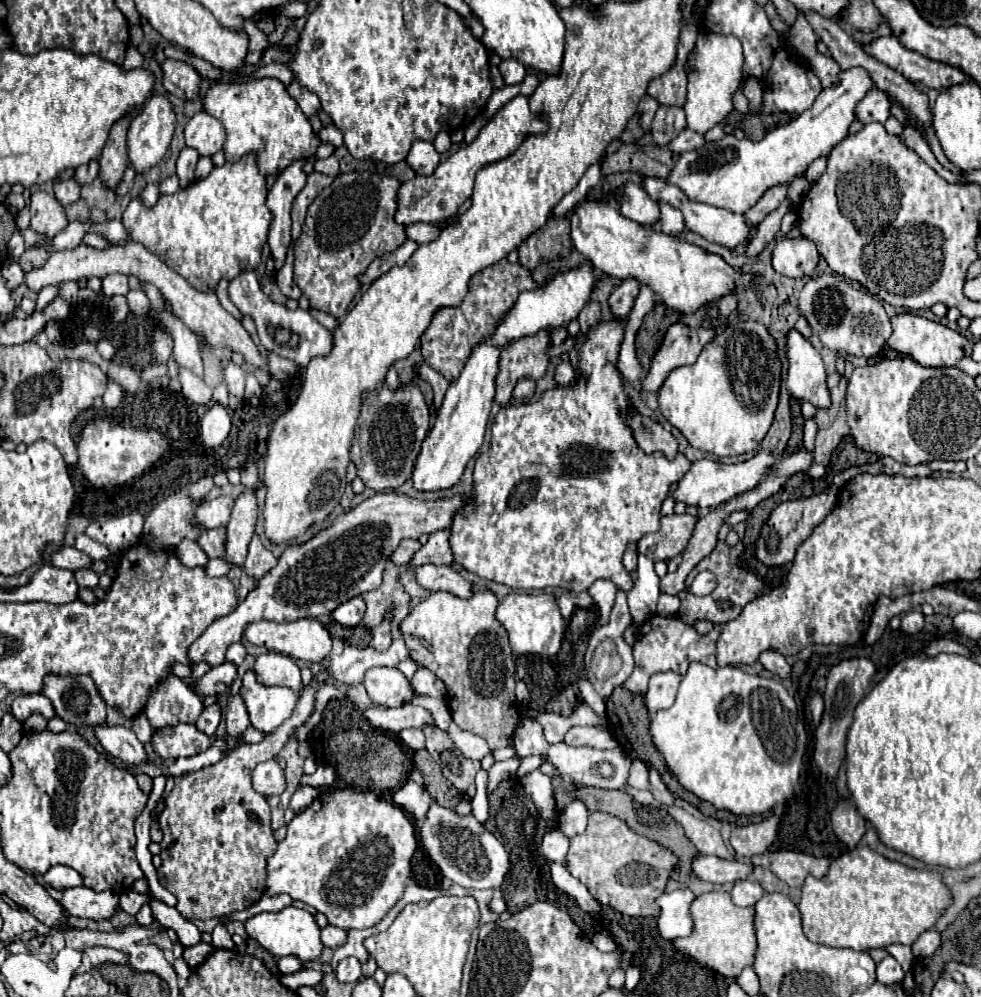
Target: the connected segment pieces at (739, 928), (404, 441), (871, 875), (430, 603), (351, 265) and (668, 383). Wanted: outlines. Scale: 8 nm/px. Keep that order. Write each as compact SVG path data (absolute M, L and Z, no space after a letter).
M712 891L702 893L690 903L690 917L692 917L692 935L684 939L676 939L674 947L700 963L702 967L714 969L724 977L736 979L744 967L754 963L756 951L756 935L754 935L754 909L752 907L738 907L732 903L730 893L726 891Z
M386 383L370 393L362 395L360 417L354 431L354 441L350 447L352 463L358 469L358 477L366 487L374 491L398 489L406 483L412 473L412 465L420 453L422 439L430 429L430 413L422 391L416 383L400 385L392 391Z
M860 845L834 859L822 879L806 877L798 909L804 935L812 943L868 951L892 943L912 945L948 905L950 891L938 871L910 869L882 857L868 845Z
M436 591L410 609L406 619L400 623L400 633L408 647L410 659L430 669L446 685L446 703L454 723L462 731L484 737L490 747L506 747L510 745L510 737L520 717L514 695L514 657L510 653L508 635L504 633L504 627L494 619L496 607L498 599L492 591L476 591L470 599L460 599L456 595Z
M342 173L334 179L332 185L320 191L320 195L308 207L306 221L302 225L302 235L294 249L294 283L308 297L310 307L334 315L338 319L346 317L346 309L362 287L360 275L366 273L370 263L384 253L398 249L406 237L406 225L398 225L394 221L394 213L398 209L398 191L400 181L396 177L386 177L378 173Z
M758 321L730 323L708 343L694 365L668 373L660 387L662 415L696 449L718 457L754 451L768 433L780 395L782 361L768 327Z

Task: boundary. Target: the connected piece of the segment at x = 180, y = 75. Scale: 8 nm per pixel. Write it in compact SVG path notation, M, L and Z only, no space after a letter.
M166 59L160 67L162 67L162 85L168 93L182 99L198 97L200 75L196 73L196 69L176 59Z

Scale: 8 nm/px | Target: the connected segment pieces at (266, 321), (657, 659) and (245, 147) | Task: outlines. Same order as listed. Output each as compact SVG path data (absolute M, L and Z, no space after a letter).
M252 269L240 273L238 277L234 277L228 285L228 297L230 301L244 313L244 315L250 315L254 321L256 321L256 327L258 327L258 337L262 341L262 345L272 351L272 353L278 353L280 357L286 357L290 361L296 363L298 369L306 369L308 363L314 359L314 357L326 357L332 347L334 347L334 335L316 321L316 317L312 317L310 311L302 311L302 309L296 309L296 311L290 311L286 309L284 305L276 305L272 303L260 289L258 285L258 277Z
M654 615L650 621L646 621L640 627L640 637L634 643L636 667L634 667L634 673L628 677L628 681L624 683L624 687L632 693L644 693L644 689L648 687L650 675L660 673L660 671L678 671L678 673L684 675L692 661L714 667L712 657L714 657L714 645L718 641L718 637L720 637L720 627L718 625L714 625L714 629L710 633L698 635L692 625L688 625L688 623L684 623L676 617Z
M254 79L254 81L216 81L202 97L204 111L216 117L226 129L224 155L226 161L240 161L248 151L260 153L264 149L264 175L280 173L286 165L300 157L312 157L320 141L316 141L312 125L300 111L296 101L288 95L284 83L278 79Z

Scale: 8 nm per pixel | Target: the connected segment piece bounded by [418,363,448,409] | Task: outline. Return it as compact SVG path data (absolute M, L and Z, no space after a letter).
M422 363L418 367L418 375L422 375L430 385L432 385L432 391L434 391L434 405L436 409L440 409L440 401L448 389L448 379L444 375L440 375L438 371L434 371L432 367L428 367L426 363Z

